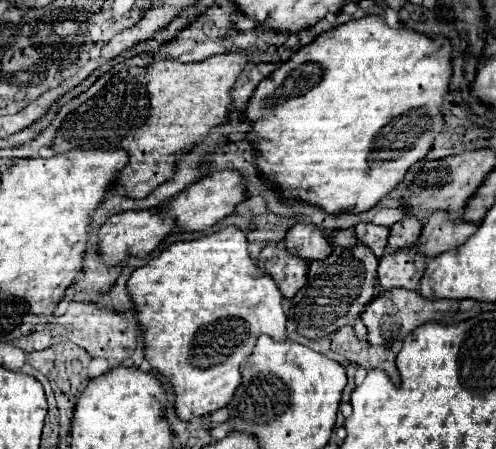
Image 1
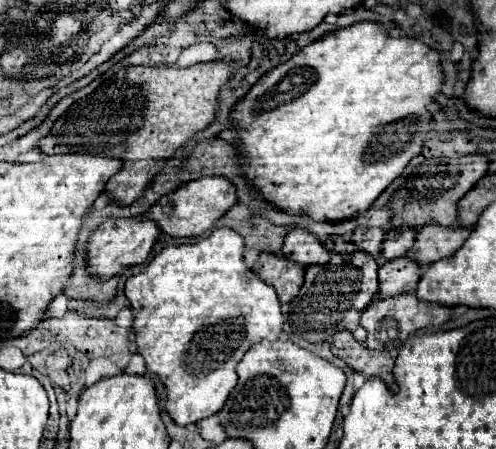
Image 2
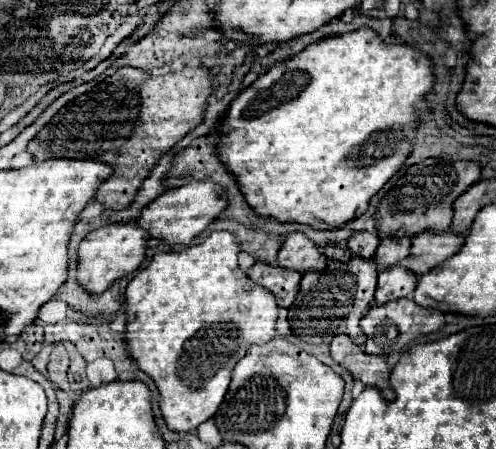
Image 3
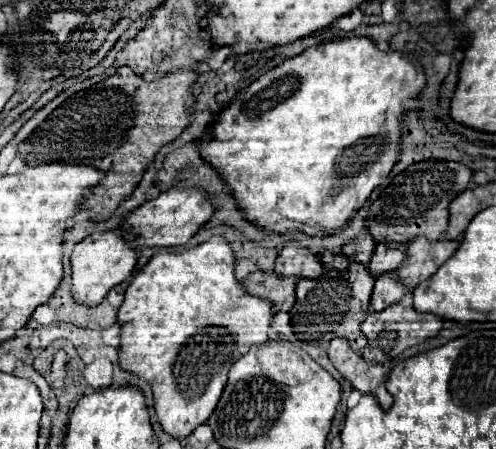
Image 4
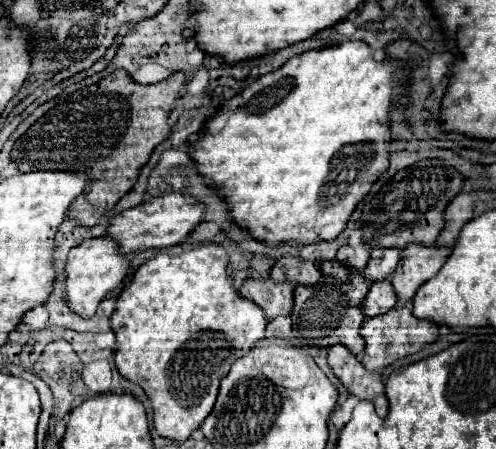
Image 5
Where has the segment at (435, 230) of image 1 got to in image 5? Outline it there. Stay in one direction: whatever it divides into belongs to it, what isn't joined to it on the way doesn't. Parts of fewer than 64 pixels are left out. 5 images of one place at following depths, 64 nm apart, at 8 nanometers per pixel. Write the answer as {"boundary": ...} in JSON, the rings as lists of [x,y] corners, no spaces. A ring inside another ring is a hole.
{"boundary":[[[410,244],[402,250],[396,270],[390,274],[390,284],[396,288],[398,304],[404,306],[414,298],[418,288],[428,282],[446,262],[450,248]]]}

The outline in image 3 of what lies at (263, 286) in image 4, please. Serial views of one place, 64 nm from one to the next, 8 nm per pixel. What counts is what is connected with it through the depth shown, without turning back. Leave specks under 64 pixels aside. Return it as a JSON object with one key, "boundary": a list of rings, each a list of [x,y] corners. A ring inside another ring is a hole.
{"boundary":[[[256,262],[248,270],[248,278],[252,278],[256,284],[260,284],[268,292],[272,292],[276,298],[276,304],[280,308],[290,308],[292,302],[296,300],[296,292],[298,292],[302,274],[284,270],[284,268],[272,268],[264,262]]]}

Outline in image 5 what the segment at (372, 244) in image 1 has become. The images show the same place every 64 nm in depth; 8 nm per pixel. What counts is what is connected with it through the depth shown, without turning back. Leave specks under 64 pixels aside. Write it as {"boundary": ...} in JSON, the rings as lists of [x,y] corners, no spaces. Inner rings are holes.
{"boundary":[[[360,244],[356,248],[342,246],[340,252],[336,254],[336,262],[348,268],[356,268],[356,270],[362,270],[368,264],[368,258],[370,258],[370,248],[366,244]]]}

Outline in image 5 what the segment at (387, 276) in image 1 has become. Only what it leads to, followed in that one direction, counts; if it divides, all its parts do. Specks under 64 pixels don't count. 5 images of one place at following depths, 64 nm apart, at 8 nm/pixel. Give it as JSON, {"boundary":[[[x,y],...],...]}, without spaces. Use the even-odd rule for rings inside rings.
{"boundary":[[[382,280],[370,286],[368,296],[364,298],[364,304],[362,304],[362,312],[366,318],[372,318],[388,312],[394,306],[396,306],[396,292],[388,280]]]}

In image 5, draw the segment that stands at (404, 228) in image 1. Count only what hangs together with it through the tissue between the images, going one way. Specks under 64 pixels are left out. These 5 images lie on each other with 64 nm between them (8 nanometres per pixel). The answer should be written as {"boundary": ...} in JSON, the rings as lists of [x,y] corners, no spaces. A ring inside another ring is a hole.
{"boundary":[[[378,248],[378,250],[372,250],[368,266],[364,268],[362,274],[364,274],[364,278],[368,282],[386,280],[394,272],[398,260],[400,260],[400,250],[396,250],[396,248],[382,248],[382,250]]]}

